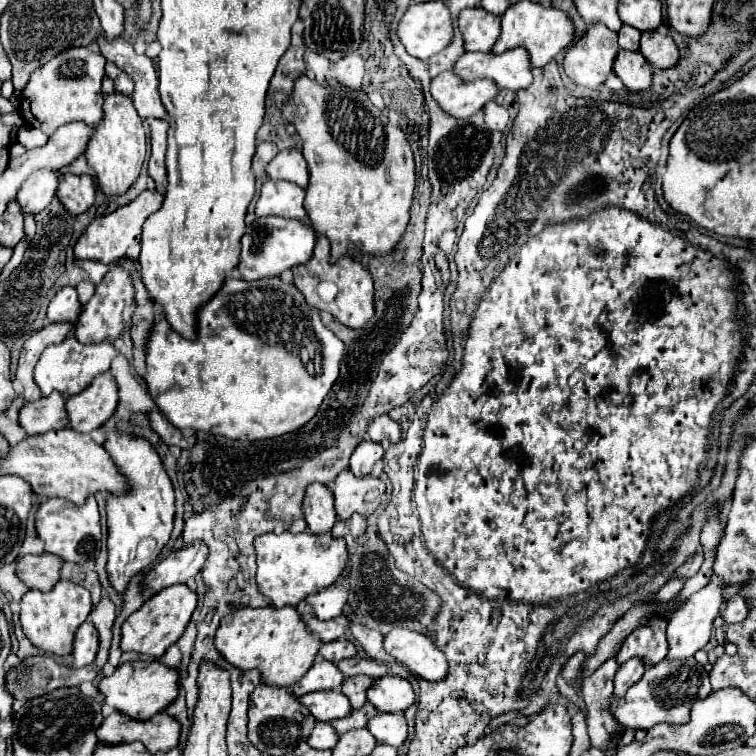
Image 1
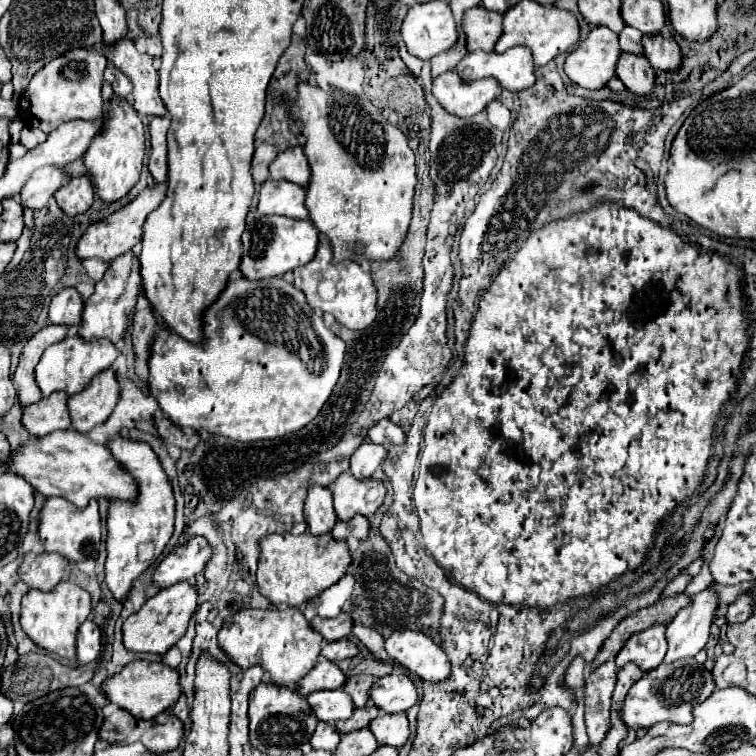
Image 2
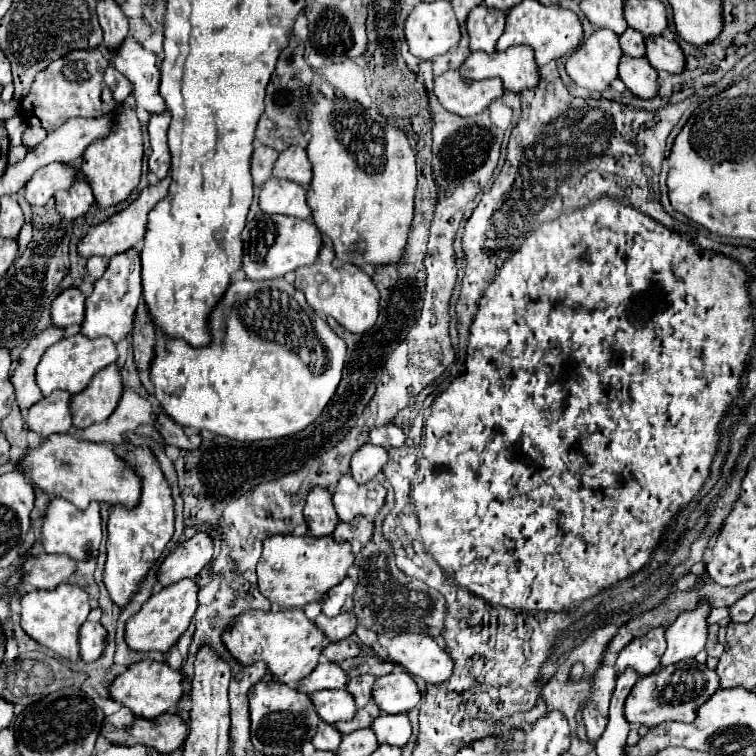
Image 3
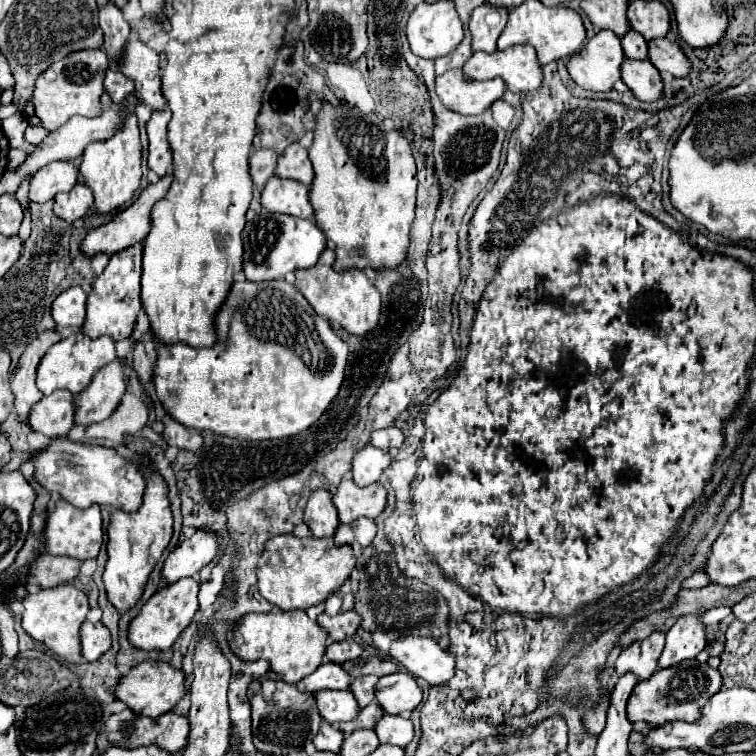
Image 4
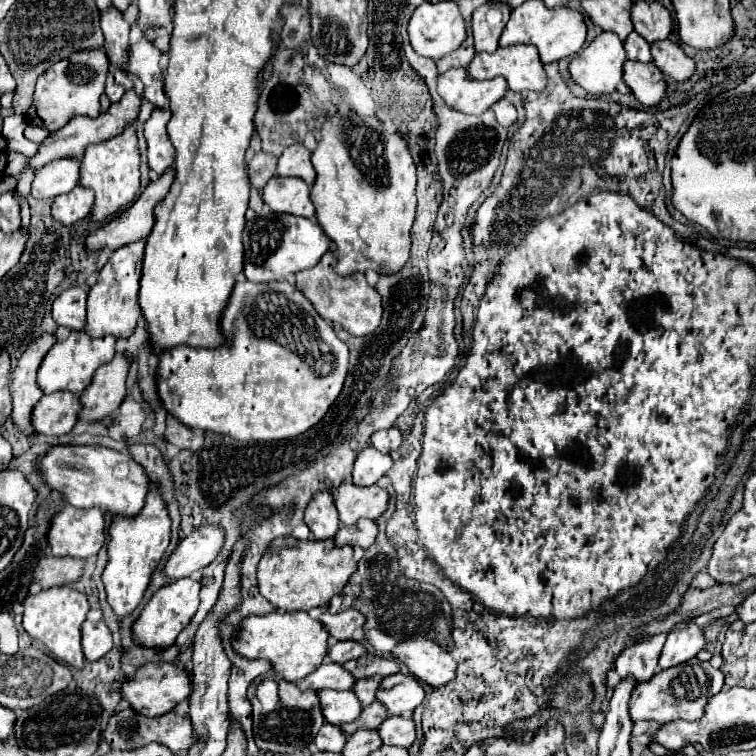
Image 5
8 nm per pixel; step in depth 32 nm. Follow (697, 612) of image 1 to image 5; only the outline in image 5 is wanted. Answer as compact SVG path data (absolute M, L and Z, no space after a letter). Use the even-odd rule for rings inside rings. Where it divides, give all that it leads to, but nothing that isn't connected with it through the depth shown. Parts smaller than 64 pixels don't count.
M690 616L686 628L672 628L668 632L664 650L660 654L660 668L666 670L694 658L704 648L704 644L706 644L704 632L698 624L692 622L692 616Z

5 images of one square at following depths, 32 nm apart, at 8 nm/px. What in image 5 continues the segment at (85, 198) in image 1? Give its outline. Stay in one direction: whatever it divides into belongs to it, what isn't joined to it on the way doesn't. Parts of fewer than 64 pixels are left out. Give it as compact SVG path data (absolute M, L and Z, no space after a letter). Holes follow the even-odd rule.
M76 186L72 192L68 194L60 194L54 198L54 204L52 204L52 216L66 224L66 226L72 226L74 222L86 218L90 214L94 206L94 194L92 190L84 188L84 186Z

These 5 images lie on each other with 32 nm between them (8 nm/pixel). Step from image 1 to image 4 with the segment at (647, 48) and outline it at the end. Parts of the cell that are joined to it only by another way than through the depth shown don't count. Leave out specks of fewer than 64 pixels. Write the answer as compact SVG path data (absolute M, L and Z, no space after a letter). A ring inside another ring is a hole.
M654 38L648 42L648 60L660 72L668 72L676 78L684 78L690 70L690 62L682 48L668 38Z

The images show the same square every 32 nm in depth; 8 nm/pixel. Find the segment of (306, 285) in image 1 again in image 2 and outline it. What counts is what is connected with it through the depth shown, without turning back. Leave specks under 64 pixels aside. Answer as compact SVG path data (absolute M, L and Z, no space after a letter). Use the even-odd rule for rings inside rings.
M324 234L320 236L314 260L294 270L294 286L304 292L306 302L314 310L332 314L350 330L364 330L364 326L370 326L376 318L376 288L372 284L370 272L362 270L362 266L352 260L332 264L332 248Z

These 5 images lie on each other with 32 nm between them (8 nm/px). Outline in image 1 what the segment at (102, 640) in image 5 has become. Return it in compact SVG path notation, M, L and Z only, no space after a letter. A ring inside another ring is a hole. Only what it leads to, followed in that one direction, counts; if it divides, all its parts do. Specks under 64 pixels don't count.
M84 622L74 636L74 646L72 646L72 664L70 668L82 668L90 662L94 662L98 652L98 632L94 624Z

